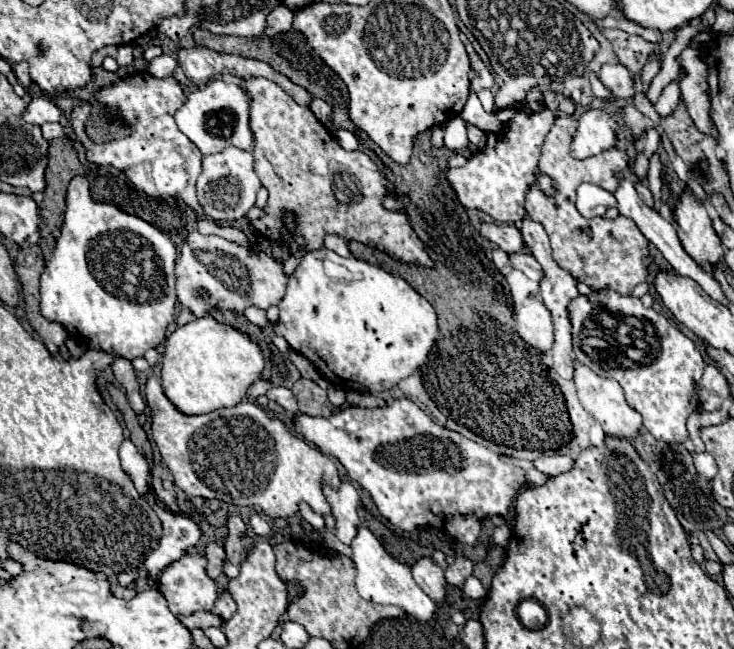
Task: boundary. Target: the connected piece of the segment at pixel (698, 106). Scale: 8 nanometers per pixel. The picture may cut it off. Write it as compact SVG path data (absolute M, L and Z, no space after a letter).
M684 49L678 57L680 67L684 69L684 77L680 79L682 101L694 121L694 125L708 135L714 135L714 125L708 115L708 95L706 95L706 63L698 49Z

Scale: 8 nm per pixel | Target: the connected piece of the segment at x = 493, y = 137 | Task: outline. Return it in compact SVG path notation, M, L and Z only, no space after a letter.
M468 97L460 117L488 135L488 143L480 155L474 155L466 165L448 171L448 181L466 209L480 209L500 223L514 223L524 217L524 197L530 187L538 187L548 197L556 195L554 179L538 169L540 147L556 119L552 109L542 107L540 111L526 111L516 107L488 113L482 109L478 97Z

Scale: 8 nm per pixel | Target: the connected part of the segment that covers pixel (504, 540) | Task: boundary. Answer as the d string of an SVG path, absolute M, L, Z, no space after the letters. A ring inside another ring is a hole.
M505 524L493 529L491 538L496 545L506 548L512 533L511 527Z

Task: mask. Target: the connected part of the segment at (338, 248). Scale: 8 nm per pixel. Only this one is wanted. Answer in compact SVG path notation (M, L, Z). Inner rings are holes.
M326 235L324 237L324 247L330 249L330 251L334 251L334 253L338 253L338 255L342 255L342 257L348 257L350 255L348 241L346 239L342 241L338 235Z

